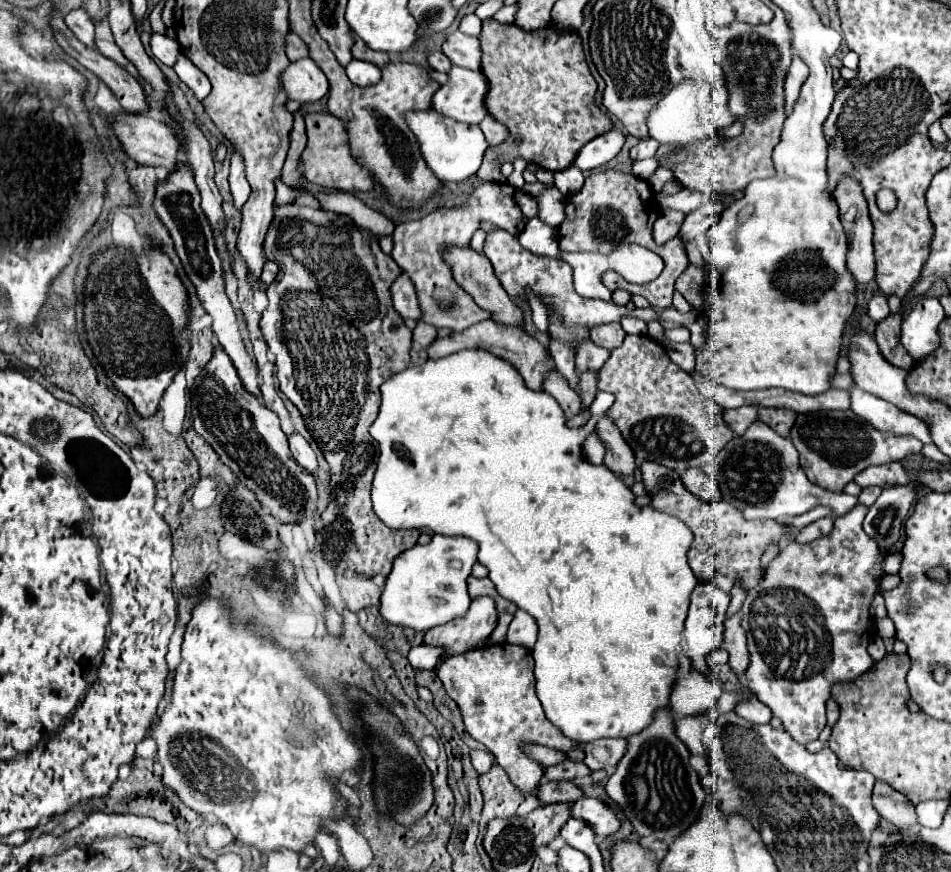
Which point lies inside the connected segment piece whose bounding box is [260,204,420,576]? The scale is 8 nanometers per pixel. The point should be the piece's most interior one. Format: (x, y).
(332, 374)

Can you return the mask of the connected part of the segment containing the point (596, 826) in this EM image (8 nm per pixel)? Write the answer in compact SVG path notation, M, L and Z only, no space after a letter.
M582 798L582 800L574 802L572 816L590 824L592 830L604 838L610 834L616 834L622 826L616 812L598 798Z

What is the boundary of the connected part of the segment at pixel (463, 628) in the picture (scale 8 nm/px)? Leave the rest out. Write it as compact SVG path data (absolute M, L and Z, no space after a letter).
M482 596L472 600L466 616L454 618L444 626L436 626L428 630L424 636L424 644L444 646L448 652L446 656L440 658L442 662L448 656L472 650L480 640L488 638L494 632L496 622L498 622L498 612L494 600Z

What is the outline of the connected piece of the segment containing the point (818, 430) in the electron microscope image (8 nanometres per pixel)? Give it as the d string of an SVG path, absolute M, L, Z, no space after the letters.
M822 410L816 414L798 414L792 426L790 438L800 452L800 466L806 476L832 492L842 492L842 488L854 480L860 470L874 464L900 462L910 454L920 454L922 442L912 436L886 436L858 418L852 410Z

